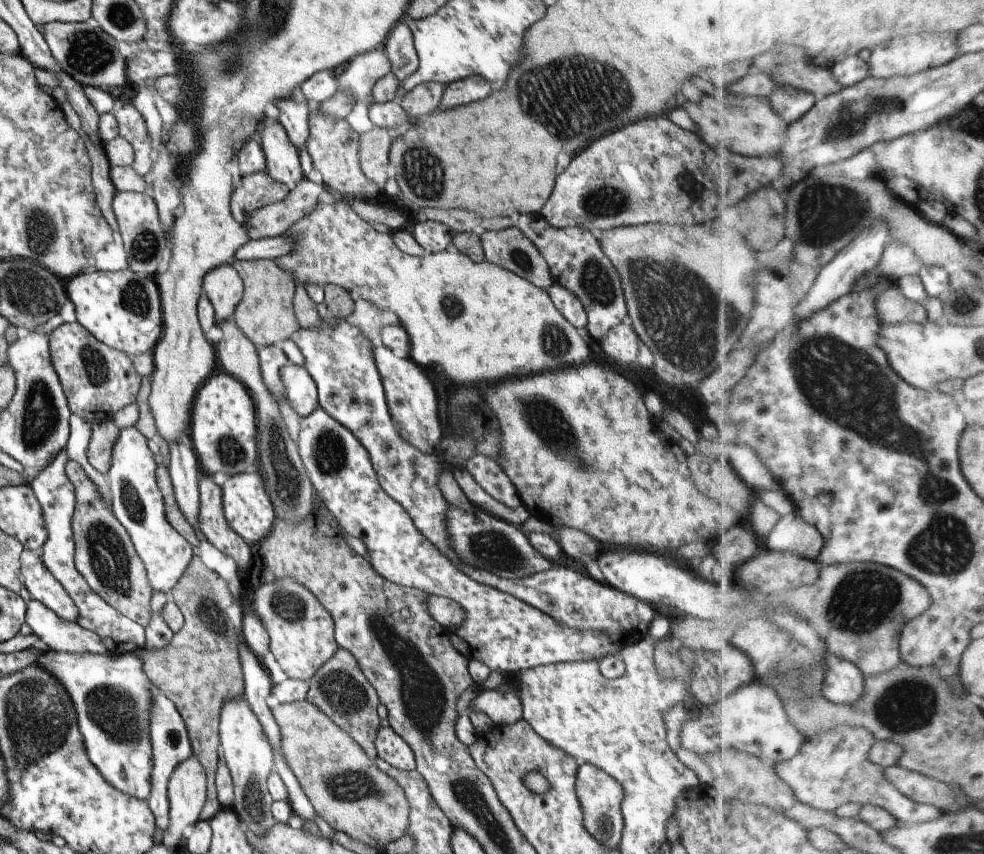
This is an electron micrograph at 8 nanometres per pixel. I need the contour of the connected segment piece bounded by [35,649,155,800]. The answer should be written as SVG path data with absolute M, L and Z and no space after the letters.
M48 649L35 664L42 666L42 670L46 670L50 676L54 676L70 696L70 701L74 702L86 754L90 762L94 762L98 772L116 790L130 794L138 800L147 800L151 792L152 764L152 744L148 734L152 708L150 692L155 688L146 678L136 651L112 658L98 654L54 652Z

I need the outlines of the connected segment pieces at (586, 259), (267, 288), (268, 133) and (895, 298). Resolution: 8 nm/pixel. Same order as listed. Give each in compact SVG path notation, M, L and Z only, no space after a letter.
M520 212L514 224L538 248L548 264L553 282L570 290L582 302L587 315L586 330L590 337L602 340L610 330L628 321L622 280L614 264L606 257L597 235L578 226L554 228L539 213Z
M274 259L233 261L232 266L243 282L243 298L232 316L238 329L255 346L280 345L295 337L300 327L294 314L296 284L292 278L284 270L278 270Z
M266 118L256 133L256 138L266 156L267 172L271 178L280 184L286 184L290 189L295 187L304 178L299 152L290 144L279 120Z
M899 287L890 288L890 292L882 294L878 304L880 304L878 306L880 318L889 325L906 324L904 320L908 320L908 322L918 320L918 325L924 326L924 322L928 318L928 310L922 304L906 298Z

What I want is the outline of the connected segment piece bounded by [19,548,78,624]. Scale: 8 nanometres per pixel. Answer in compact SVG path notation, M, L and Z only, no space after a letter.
M24 548L20 556L21 579L33 600L52 610L62 622L78 624L78 608L64 586L50 574L41 552Z

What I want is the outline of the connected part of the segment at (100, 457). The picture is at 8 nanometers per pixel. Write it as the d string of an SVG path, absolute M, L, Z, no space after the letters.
M111 421L92 423L92 435L87 451L89 463L106 476L112 466L112 448L118 438L119 430Z

